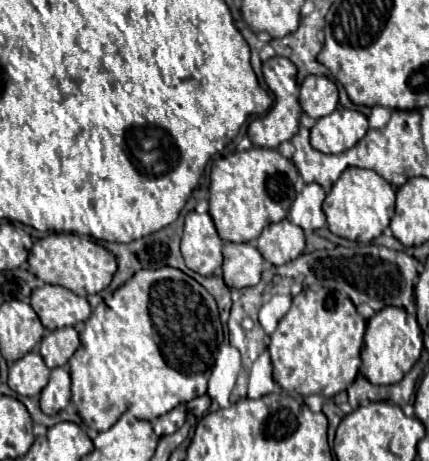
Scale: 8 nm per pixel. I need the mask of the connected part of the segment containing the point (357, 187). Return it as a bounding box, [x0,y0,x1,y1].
[322,168,396,244]

